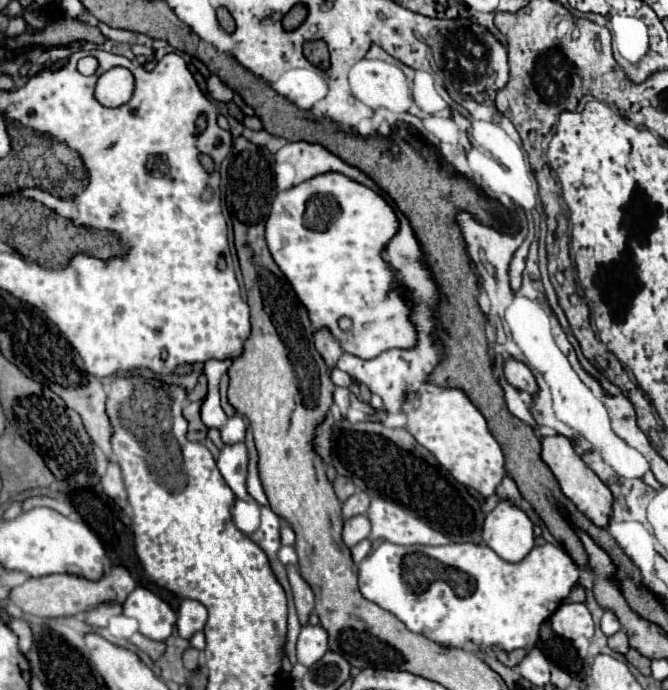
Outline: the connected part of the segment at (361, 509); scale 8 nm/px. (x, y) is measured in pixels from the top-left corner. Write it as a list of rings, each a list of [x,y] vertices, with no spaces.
[[[357,492],[347,502],[343,502],[343,516],[351,518],[351,516],[357,516],[357,514],[365,514],[369,504],[371,504],[369,494],[367,492]]]

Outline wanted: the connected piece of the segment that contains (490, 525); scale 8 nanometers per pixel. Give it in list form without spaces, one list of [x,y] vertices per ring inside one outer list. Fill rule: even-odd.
[[[499,500],[483,524],[483,542],[503,560],[519,562],[533,548],[533,522],[511,500]]]

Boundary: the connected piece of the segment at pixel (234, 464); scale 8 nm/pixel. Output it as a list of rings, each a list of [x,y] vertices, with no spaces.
[[[243,442],[223,446],[219,458],[217,458],[217,468],[221,476],[225,478],[227,486],[233,490],[237,498],[251,500],[245,490],[245,476],[247,476],[247,448]]]

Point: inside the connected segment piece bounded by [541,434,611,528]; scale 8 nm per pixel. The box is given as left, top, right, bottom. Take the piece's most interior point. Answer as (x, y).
(579, 484)

